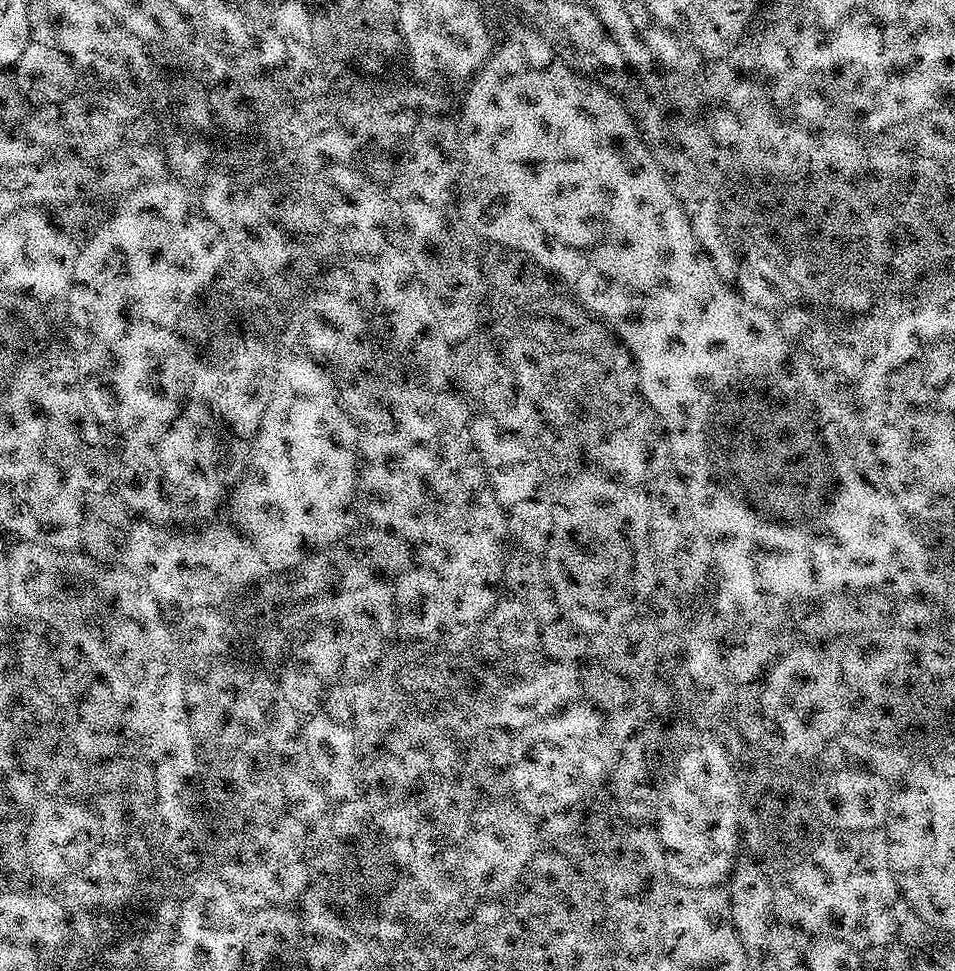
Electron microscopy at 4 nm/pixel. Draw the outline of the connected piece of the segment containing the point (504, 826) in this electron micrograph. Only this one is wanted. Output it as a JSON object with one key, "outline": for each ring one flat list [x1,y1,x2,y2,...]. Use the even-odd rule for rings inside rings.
{"outline":[[508,798,484,802,477,807,470,834,466,834,460,848,464,886,471,895,473,892,485,901,511,893,538,851,538,828,532,823,533,817]]}

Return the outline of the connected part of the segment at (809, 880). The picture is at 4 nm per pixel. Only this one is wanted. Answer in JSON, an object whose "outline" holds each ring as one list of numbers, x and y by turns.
{"outline":[[884,828,874,830,824,830,817,835,812,848,803,858,787,869,775,885,775,913,783,923,801,928,812,936,838,938,852,948,863,950,872,946,901,944,908,950,915,944,924,944,930,929,906,902,890,866,890,842]]}

